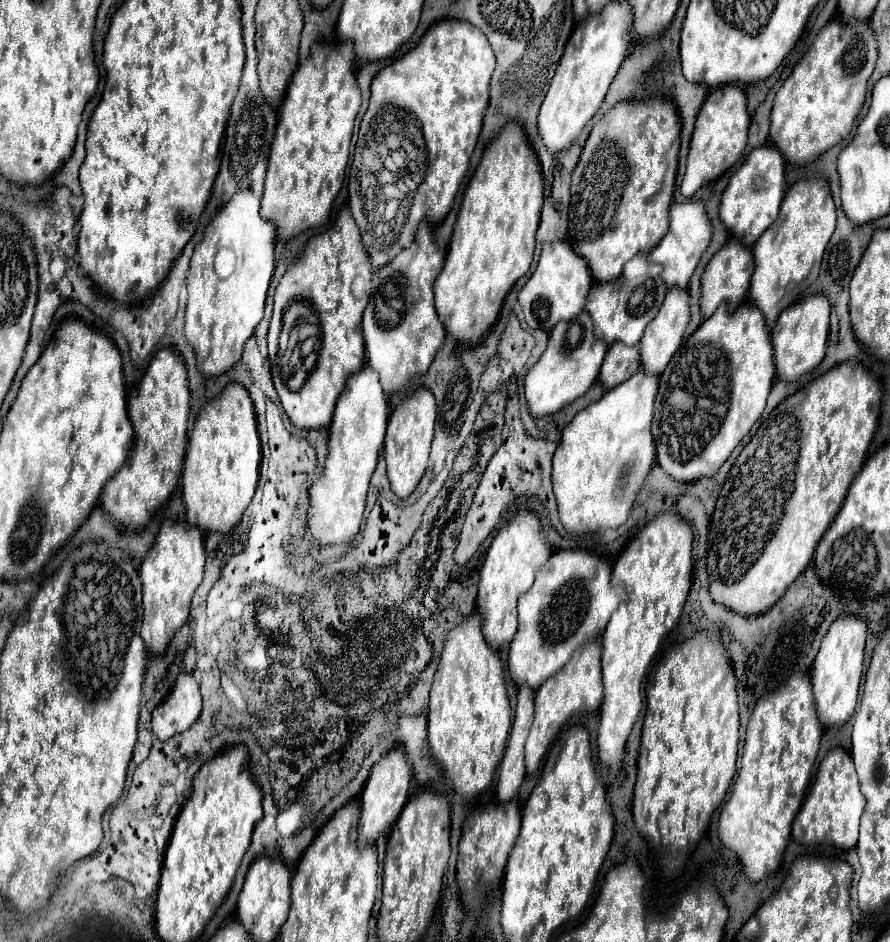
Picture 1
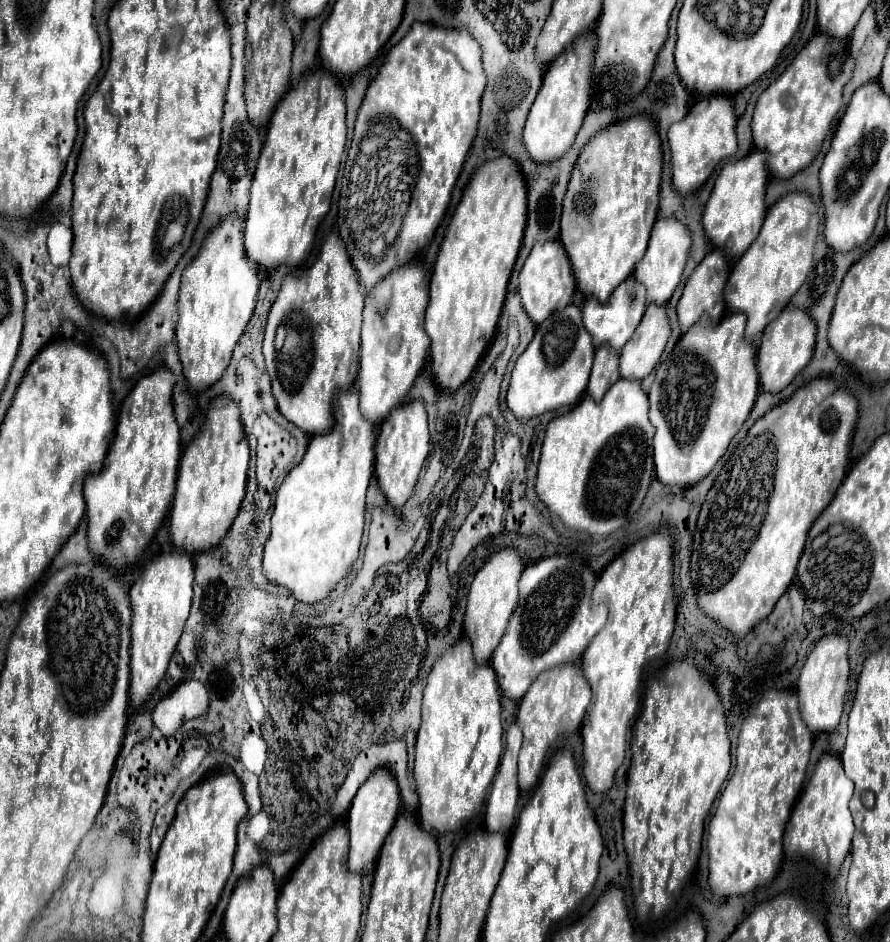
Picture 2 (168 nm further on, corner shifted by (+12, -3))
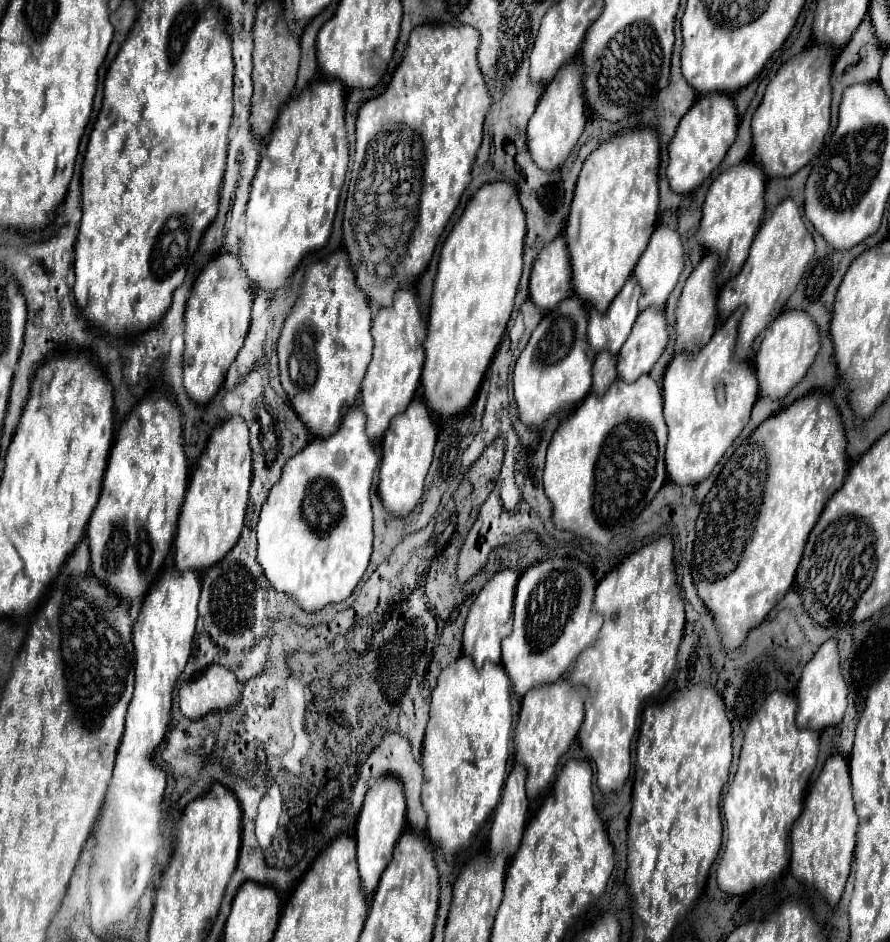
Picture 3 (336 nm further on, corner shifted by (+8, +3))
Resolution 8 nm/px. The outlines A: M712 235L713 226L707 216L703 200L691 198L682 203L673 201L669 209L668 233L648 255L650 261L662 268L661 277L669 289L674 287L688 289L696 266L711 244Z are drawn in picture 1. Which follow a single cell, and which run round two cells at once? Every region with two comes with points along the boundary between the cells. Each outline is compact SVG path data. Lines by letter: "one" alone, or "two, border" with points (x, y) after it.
A: one

